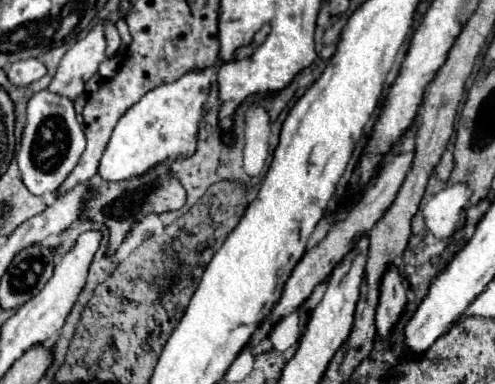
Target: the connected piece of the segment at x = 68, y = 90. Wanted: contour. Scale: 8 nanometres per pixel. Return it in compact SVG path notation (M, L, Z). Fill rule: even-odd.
M100 20L82 40L78 40L62 58L58 72L48 86L52 92L64 94L70 100L76 100L84 92L84 84L90 76L96 74L98 64L106 60L106 38L104 38L106 20Z

